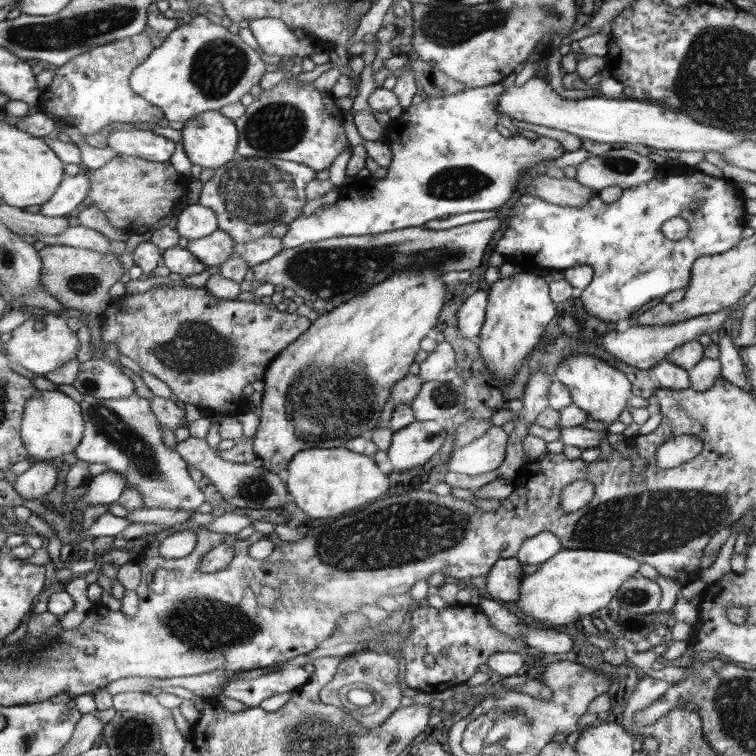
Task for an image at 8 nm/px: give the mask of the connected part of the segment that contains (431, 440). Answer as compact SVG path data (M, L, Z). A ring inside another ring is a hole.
M418 421L391 434L388 447L388 466L393 470L412 470L426 464L437 455L444 444L446 432L437 421Z

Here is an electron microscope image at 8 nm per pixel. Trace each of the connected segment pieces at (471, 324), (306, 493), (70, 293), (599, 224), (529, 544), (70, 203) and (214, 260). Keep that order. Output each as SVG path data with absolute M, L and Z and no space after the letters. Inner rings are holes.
M478 290L469 296L457 314L458 329L464 338L478 342L488 312L489 291Z
M345 446L302 450L286 469L288 478L285 483L292 501L313 519L334 520L342 514L364 508L390 488L388 476L380 472L372 458L352 452Z
M46 245L39 251L42 260L40 288L46 295L54 297L65 309L78 310L81 313L102 315L113 302L110 288L120 282L126 272L119 257L113 253L98 254L84 248L73 249L70 246Z
M664 163L658 165L657 174L649 182L623 190L616 203L605 204L599 195L594 195L579 208L563 208L549 204L540 197L524 194L517 196L512 208L507 211L506 228L498 238L494 251L507 260L534 260L546 270L589 265L593 269L592 282L582 290L580 296L588 314L602 320L612 320L616 324L620 320L634 322L645 307L660 301L666 293L688 288L693 265L698 259L729 252L741 243L744 214L738 190L732 184L734 182L726 178L703 174L696 167ZM695 203L701 204L697 212L690 210ZM677 217L686 220L689 232L683 240L673 242L664 237L662 226Z
M544 531L526 540L515 557L523 564L543 565L548 559L556 556L562 548L558 536L550 531Z
M81 171L77 176L66 176L56 194L46 205L42 206L40 214L49 218L60 218L83 204L90 191L90 180L87 174Z
M221 228L213 235L197 240L189 240L187 249L206 266L218 266L233 256L234 240Z

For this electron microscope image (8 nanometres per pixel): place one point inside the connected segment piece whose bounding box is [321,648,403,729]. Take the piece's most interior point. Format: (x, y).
(379, 671)

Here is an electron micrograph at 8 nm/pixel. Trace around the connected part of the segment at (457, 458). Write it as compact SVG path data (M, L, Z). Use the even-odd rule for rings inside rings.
M492 425L476 440L452 450L448 470L468 476L492 472L504 463L507 444L508 434Z

